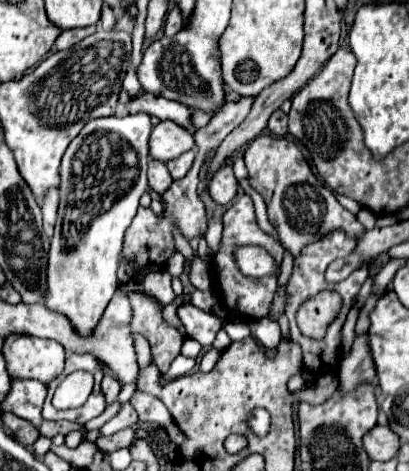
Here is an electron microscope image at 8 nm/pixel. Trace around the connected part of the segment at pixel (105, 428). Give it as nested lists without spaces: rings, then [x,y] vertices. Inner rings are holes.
[[[124,403],[120,413],[100,427],[100,435],[114,435],[116,431],[120,431],[124,427],[132,427],[136,423],[138,423],[138,416],[136,411],[134,411],[134,407],[130,403]]]

